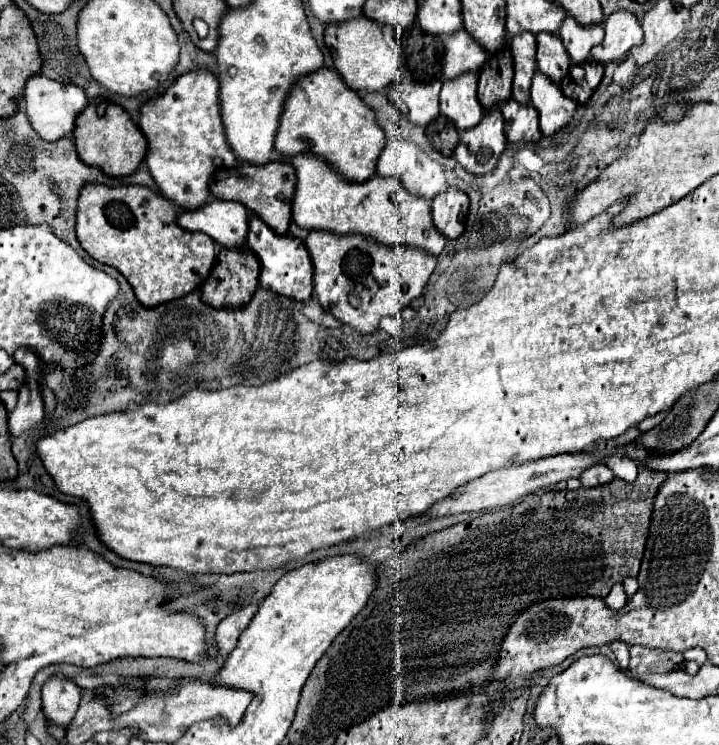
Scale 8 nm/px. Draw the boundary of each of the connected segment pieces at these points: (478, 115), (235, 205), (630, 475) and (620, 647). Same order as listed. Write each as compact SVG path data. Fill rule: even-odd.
M462 73L444 81L440 91L440 113L462 133L482 119L482 105L476 95L476 73Z
M210 199L200 209L180 211L176 223L188 231L202 231L222 247L242 247L248 233L248 209L238 201Z
M616 451L616 453L608 455L608 457L604 457L604 465L610 467L614 471L614 475L624 479L626 483L634 483L636 481L638 465L624 451Z
M616 641L616 643L610 643L610 649L612 649L612 653L616 655L618 665L620 665L624 671L628 671L628 645L622 643L622 641Z

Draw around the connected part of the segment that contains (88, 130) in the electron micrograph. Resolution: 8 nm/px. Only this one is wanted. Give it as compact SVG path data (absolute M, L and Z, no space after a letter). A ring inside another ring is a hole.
M102 97L92 99L88 107L76 117L74 143L84 163L100 167L112 177L126 177L134 173L146 155L146 137L132 117L120 105Z

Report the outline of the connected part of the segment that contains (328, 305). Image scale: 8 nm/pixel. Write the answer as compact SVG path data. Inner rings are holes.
M310 231L310 235L306 237L306 247L310 251L312 265L314 265L314 293L320 301L320 305L326 311L330 311L336 319L340 319L342 323L350 325L352 329L356 329L360 333L376 331L380 317L396 315L400 311L400 307L408 305L414 297L420 297L428 283L428 277L432 275L432 271L436 267L436 257L428 251L422 251L418 247L406 247L406 245L398 245L398 247L378 245L378 243L374 243L374 239L360 235L360 233L332 235L328 231ZM352 289L360 295L358 307L350 305Z

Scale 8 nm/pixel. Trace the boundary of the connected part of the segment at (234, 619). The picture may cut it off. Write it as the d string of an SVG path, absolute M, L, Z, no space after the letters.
M258 603L246 605L242 609L236 609L234 613L230 613L216 629L216 647L222 659L226 659L232 649L238 643L238 635L244 631L244 627L250 623L250 619L254 617L254 613L258 611Z

